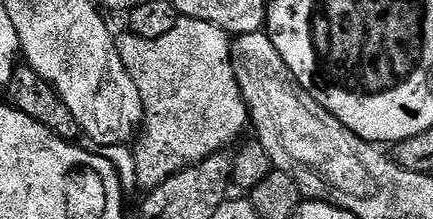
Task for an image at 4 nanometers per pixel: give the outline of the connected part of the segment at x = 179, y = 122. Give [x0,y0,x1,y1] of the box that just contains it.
[116,16,250,191]

